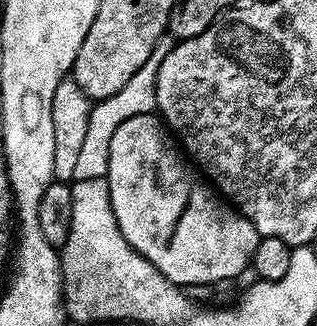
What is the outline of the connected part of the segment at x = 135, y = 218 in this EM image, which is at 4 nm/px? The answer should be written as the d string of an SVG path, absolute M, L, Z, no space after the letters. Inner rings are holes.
M157 113L137 114L116 128L108 152L105 180L110 189L112 212L124 240L175 286L208 284L226 278L234 280L245 266L247 269L253 263L260 237L258 230L229 202L208 188Z

